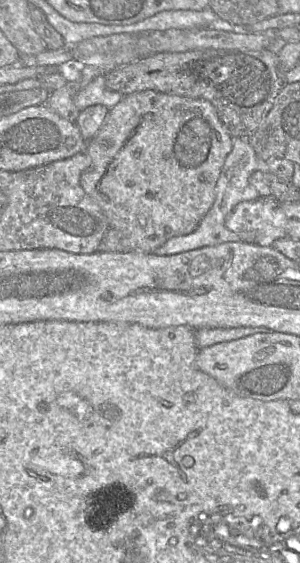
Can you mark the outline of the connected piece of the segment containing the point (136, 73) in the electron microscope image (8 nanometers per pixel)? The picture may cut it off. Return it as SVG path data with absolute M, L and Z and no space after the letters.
M269 47L261 50L195 49L186 52L163 52L138 59L105 74L106 87L127 95L143 90L201 98L211 102L232 138L249 137L261 124L284 85L277 51Z

